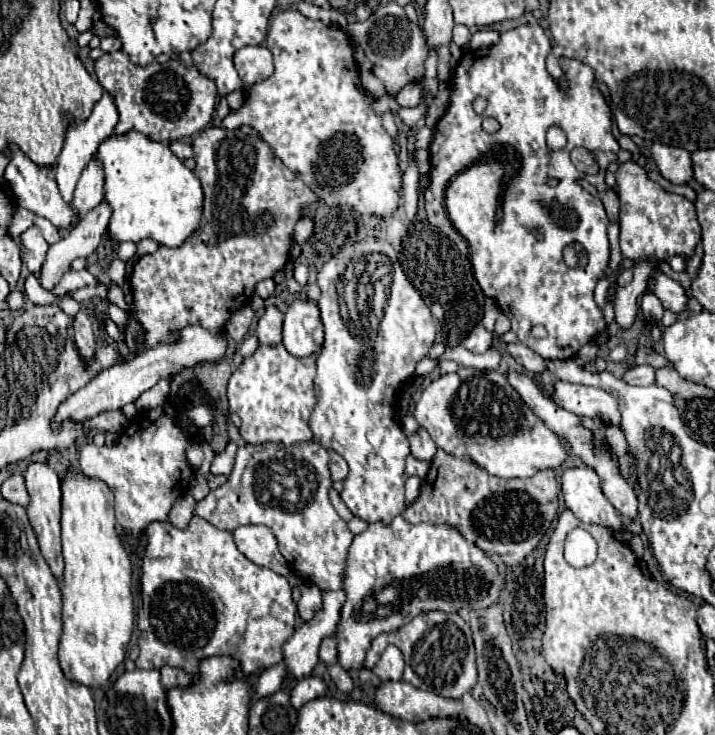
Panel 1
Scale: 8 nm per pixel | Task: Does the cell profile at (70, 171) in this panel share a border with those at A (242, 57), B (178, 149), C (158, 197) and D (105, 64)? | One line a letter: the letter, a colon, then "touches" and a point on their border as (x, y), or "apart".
A: apart
B: apart
C: touches (101, 143)
D: touches (116, 109)

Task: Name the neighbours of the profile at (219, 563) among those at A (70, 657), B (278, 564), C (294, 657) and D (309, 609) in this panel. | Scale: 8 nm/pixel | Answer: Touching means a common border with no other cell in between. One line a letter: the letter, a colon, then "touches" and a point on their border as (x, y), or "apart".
A: touches (135, 620)
B: touches (252, 561)
C: touches (285, 641)
D: touches (297, 611)

